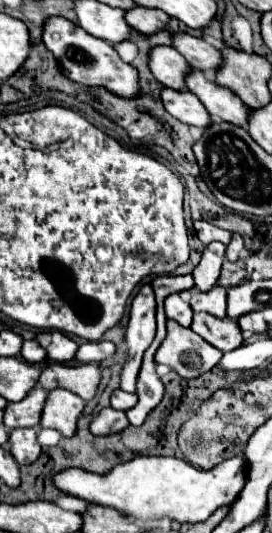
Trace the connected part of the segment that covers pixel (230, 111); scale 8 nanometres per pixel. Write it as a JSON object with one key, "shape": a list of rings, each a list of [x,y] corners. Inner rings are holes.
{"shape":[[[191,70],[187,76],[187,88],[197,94],[215,122],[231,122],[235,126],[247,126],[247,114],[251,112],[231,90],[211,82],[201,70]]]}

